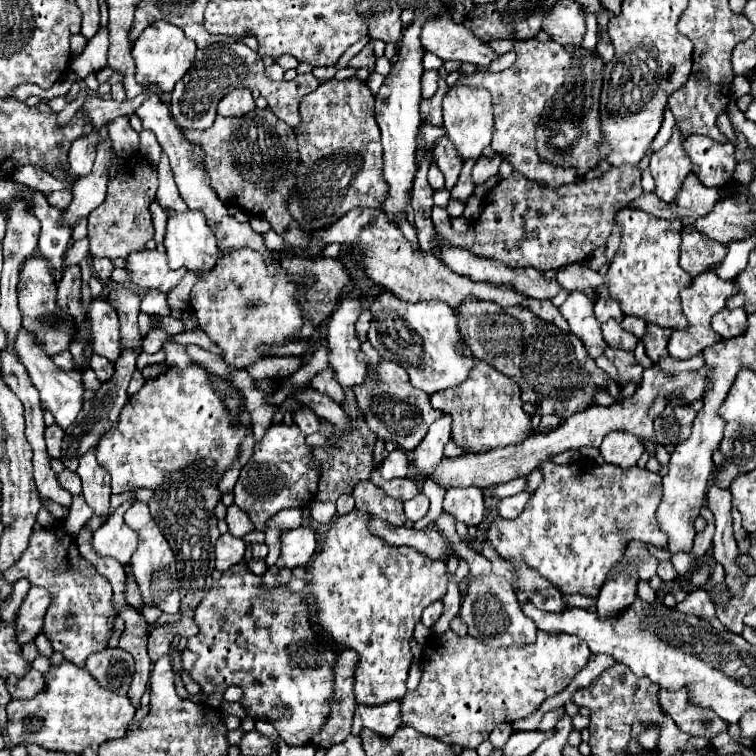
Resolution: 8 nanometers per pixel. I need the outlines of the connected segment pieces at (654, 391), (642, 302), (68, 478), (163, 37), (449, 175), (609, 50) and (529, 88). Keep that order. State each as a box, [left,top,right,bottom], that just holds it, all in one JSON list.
[[429,366,709,488],[557,210,691,330],[57,470,81,496],[133,20,195,92],[435,136,463,190],[597,28,613,62],[459,38,577,188]]

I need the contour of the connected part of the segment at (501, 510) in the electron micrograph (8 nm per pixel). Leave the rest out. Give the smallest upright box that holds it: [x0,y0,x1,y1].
[497,492,531,518]

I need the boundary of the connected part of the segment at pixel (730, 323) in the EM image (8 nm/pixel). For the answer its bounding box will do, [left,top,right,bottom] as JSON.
[711,308,747,338]

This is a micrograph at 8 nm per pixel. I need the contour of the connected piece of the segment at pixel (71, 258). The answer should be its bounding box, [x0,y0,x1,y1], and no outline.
[63,238,89,268]

